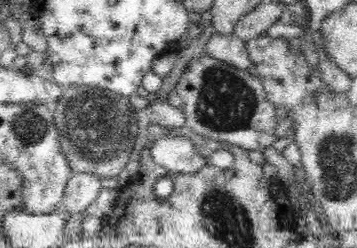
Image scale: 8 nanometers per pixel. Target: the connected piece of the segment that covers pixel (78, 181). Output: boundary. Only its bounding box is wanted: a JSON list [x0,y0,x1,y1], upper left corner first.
[60,172,100,215]

